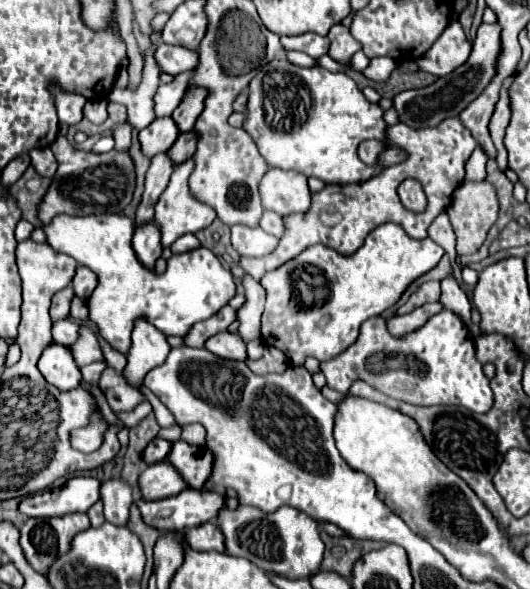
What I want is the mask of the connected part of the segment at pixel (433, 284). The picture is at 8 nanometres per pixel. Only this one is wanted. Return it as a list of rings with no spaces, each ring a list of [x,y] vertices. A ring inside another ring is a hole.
[[[437,280],[425,282],[423,286],[419,286],[417,292],[411,294],[409,302],[407,302],[405,306],[401,306],[401,308],[397,310],[397,314],[409,314],[409,312],[413,312],[415,308],[419,308],[419,306],[423,306],[423,304],[427,304],[427,302],[437,302],[439,296],[441,296],[439,282],[437,282]]]

